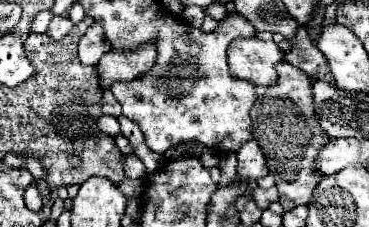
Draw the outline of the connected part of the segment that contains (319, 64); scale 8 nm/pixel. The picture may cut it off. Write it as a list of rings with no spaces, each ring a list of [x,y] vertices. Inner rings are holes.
[[[300,25],[290,43],[292,43],[292,49],[286,53],[286,63],[302,69],[306,75],[312,75],[314,71],[318,71],[320,79],[326,79],[334,85],[334,79],[328,71],[328,63],[324,55],[318,51],[318,47],[312,45],[312,39],[308,37],[306,27]]]

